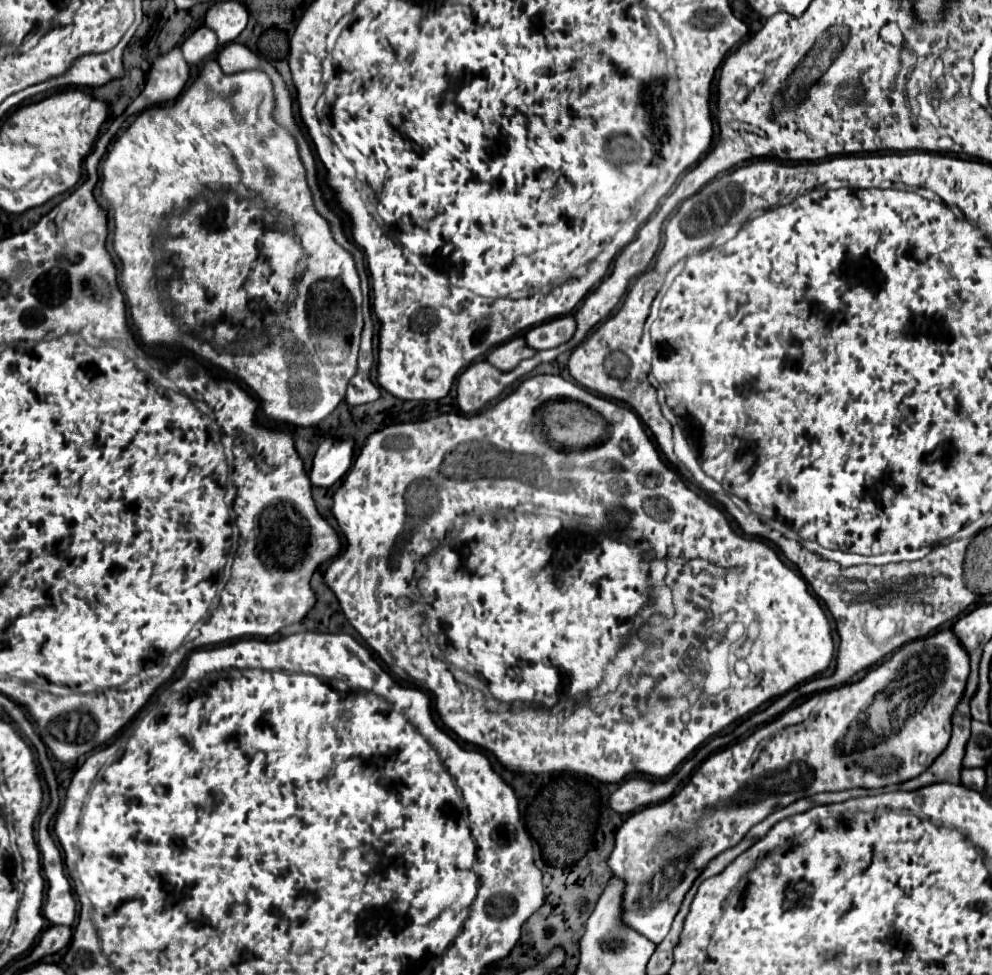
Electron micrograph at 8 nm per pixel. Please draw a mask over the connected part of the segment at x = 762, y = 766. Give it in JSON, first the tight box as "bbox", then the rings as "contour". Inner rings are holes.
{"bbox":[607,630,969,944],"contour":[[[941,630],[933,636],[927,636],[927,638],[921,638],[921,640],[915,640],[915,642],[909,642],[905,646],[901,646],[887,662],[875,666],[863,680],[855,682],[855,684],[847,684],[847,686],[841,686],[841,688],[833,688],[833,690],[827,690],[827,692],[819,692],[815,696],[811,696],[807,702],[783,712],[779,718],[775,718],[773,722],[757,728],[749,738],[721,750],[721,752],[715,752],[711,754],[689,778],[689,782],[677,792],[673,794],[669,800],[661,802],[661,804],[651,804],[651,806],[645,806],[637,812],[633,812],[625,822],[623,826],[617,830],[615,834],[615,848],[607,860],[607,866],[611,870],[613,876],[621,878],[625,882],[625,894],[623,894],[623,922],[637,930],[639,934],[643,934],[645,938],[649,938],[651,942],[659,944],[669,928],[671,928],[671,922],[683,902],[683,896],[687,894],[687,890],[691,888],[693,880],[701,874],[701,870],[705,868],[705,864],[715,858],[717,854],[721,854],[723,850],[739,844],[743,840],[743,836],[747,834],[747,830],[751,826],[755,826],[757,822],[761,822],[765,816],[769,816],[771,812],[775,810],[781,810],[785,806],[789,806],[791,802],[799,800],[799,798],[805,798],[805,796],[813,796],[813,794],[819,794],[819,792],[835,792],[835,790],[849,790],[849,788],[883,788],[883,786],[889,786],[889,784],[901,784],[905,780],[911,780],[915,776],[919,776],[921,772],[925,772],[931,762],[945,750],[945,746],[949,744],[949,726],[951,726],[951,716],[955,712],[955,706],[959,704],[963,692],[965,692],[965,682],[967,682],[967,676],[969,676],[969,656],[965,652],[965,648],[957,642],[955,634],[951,630]]]}

